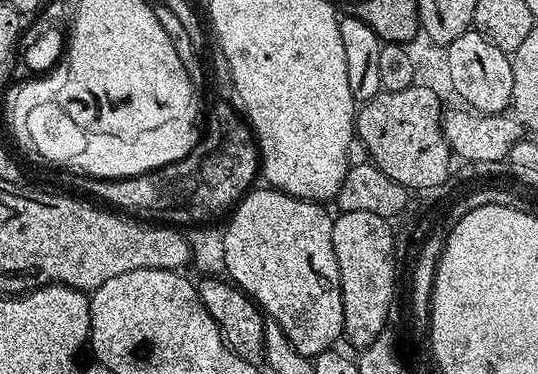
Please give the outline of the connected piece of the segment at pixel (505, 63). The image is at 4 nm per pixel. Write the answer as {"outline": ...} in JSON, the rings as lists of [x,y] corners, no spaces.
{"outline":[[[475,29],[462,33],[452,43],[447,44],[452,91],[460,94],[461,104],[481,115],[499,115],[512,106],[514,93],[514,73],[509,52],[498,49],[486,36]]]}

